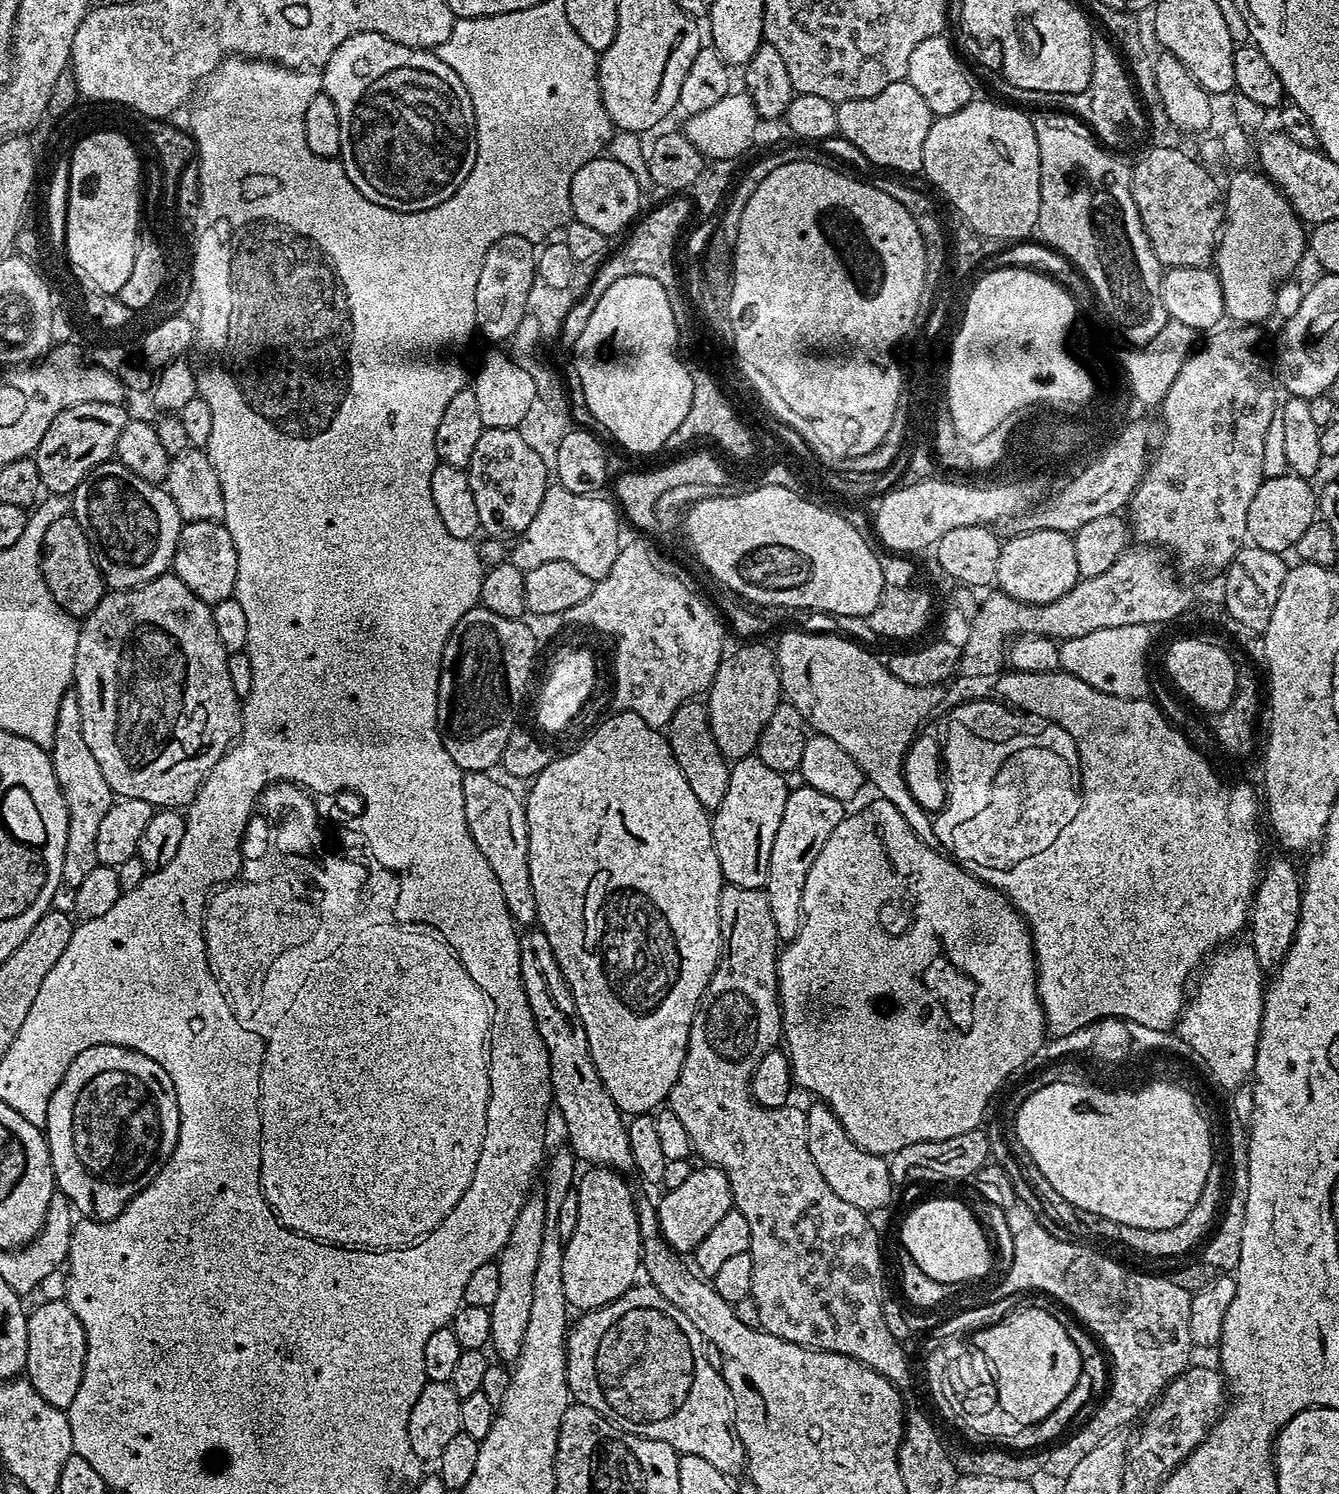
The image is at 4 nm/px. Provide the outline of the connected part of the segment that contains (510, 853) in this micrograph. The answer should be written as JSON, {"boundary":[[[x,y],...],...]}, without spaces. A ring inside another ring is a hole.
{"boundary":[[[465,772],[462,802],[466,810],[466,826],[470,826],[470,838],[474,838],[478,850],[482,850],[486,862],[490,862],[490,870],[494,870],[494,878],[498,878],[502,898],[506,898],[513,921],[520,926],[535,925],[534,886],[530,886],[528,861],[528,823],[521,793],[519,796],[488,772]]]}

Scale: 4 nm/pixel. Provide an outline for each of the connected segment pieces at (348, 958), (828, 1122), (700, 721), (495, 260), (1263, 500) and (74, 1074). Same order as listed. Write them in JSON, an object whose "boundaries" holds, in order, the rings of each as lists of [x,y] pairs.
{"boundaries":[[[[405,925],[398,928],[371,928],[369,932],[360,932],[332,960],[324,960],[324,964],[316,964],[312,972],[300,972],[294,974],[291,964],[283,964],[272,972],[268,980],[268,1000],[264,1004],[264,1016],[262,1026],[268,1036],[268,1060],[264,1060],[264,1077],[260,1080],[260,1191],[263,1192],[266,1202],[272,1208],[276,1219],[284,1224],[292,1232],[297,1232],[299,1236],[305,1236],[311,1240],[316,1240],[319,1244],[332,1244],[336,1248],[359,1248],[361,1250],[387,1250],[390,1248],[403,1248],[410,1244],[415,1244],[433,1232],[458,1206],[458,1198],[466,1194],[470,1186],[470,1178],[474,1178],[474,1170],[478,1166],[478,1154],[482,1150],[482,1138],[486,1134],[486,1106],[488,1105],[488,1095],[490,1094],[490,1082],[488,1081],[488,1035],[492,1029],[492,999],[466,974],[462,962],[456,956],[448,955],[447,944],[437,944],[432,937],[423,936],[422,933],[411,933]]],[[[816,1102],[813,1105],[813,1108],[807,1109],[806,1134],[810,1158],[814,1158],[822,1178],[826,1178],[826,1186],[830,1186],[830,1190],[834,1190],[834,1194],[838,1194],[842,1202],[850,1202],[850,1206],[858,1206],[858,1210],[876,1214],[894,1191],[888,1160],[862,1150],[862,1146],[858,1146],[850,1138],[850,1134],[846,1134],[842,1122],[838,1122],[827,1104]]],[[[700,702],[682,705],[668,723],[666,735],[674,758],[682,774],[686,774],[686,782],[690,782],[690,790],[694,790],[698,802],[702,802],[702,806],[709,810],[722,806],[722,798],[726,798],[726,786],[730,786],[730,762],[722,750],[718,750],[718,742],[708,725],[707,707]]],[[[503,236],[491,244],[475,286],[475,320],[479,335],[492,342],[513,339],[528,314],[528,294],[536,279],[536,248],[528,236]]],[[[1285,474],[1269,476],[1258,486],[1258,494],[1250,501],[1250,511],[1246,513],[1246,530],[1248,540],[1262,550],[1270,550],[1281,554],[1295,549],[1298,538],[1302,538],[1306,526],[1318,516],[1318,492],[1311,488],[1309,481],[1303,476]]],[[[113,1044],[82,1050],[70,1062],[62,1082],[58,1082],[58,1090],[54,1090],[48,1107],[46,1139],[58,1190],[79,1215],[81,1212],[81,1217],[101,1222],[114,1219],[143,1188],[154,1182],[164,1163],[174,1154],[179,1129],[174,1082],[170,1082],[170,1074],[154,1058]]]]}

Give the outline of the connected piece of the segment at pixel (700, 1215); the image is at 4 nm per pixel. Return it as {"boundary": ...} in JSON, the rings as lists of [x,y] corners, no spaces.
{"boundary":[[[711,1166],[693,1167],[690,1178],[686,1178],[686,1182],[667,1189],[663,1194],[665,1196],[656,1204],[660,1235],[664,1237],[664,1241],[669,1244],[673,1251],[681,1254],[695,1253],[696,1248],[702,1242],[702,1238],[706,1238],[706,1234],[710,1234],[710,1230],[714,1230],[714,1226],[718,1226],[718,1222],[722,1222],[722,1218],[726,1218],[726,1214],[733,1211],[734,1208],[730,1182],[726,1178],[726,1174],[720,1168]]]}

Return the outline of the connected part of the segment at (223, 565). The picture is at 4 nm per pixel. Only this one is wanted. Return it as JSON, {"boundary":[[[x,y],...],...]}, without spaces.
{"boundary":[[[214,520],[187,521],[178,534],[171,571],[210,606],[233,599],[238,578],[238,550],[234,550],[234,538],[230,538],[228,527]]]}

